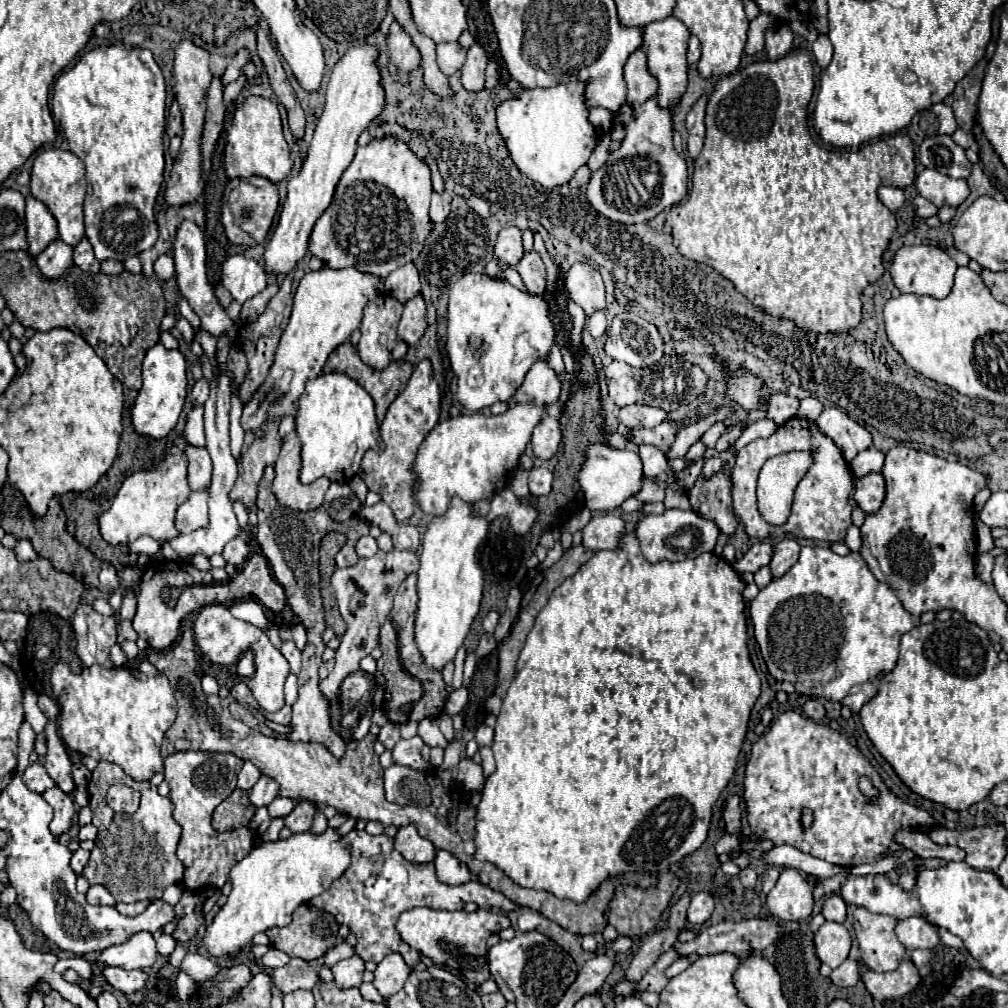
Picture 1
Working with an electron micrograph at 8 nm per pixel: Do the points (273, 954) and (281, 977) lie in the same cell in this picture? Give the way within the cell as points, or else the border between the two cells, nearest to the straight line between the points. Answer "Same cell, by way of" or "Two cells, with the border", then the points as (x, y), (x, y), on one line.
Two cells, with the border (261, 958), (262, 963), (264, 963), (264, 965), (266, 965), (266, 967), (270, 969), (284, 967), (284, 965), (287, 965), (290, 962), (291, 958)

